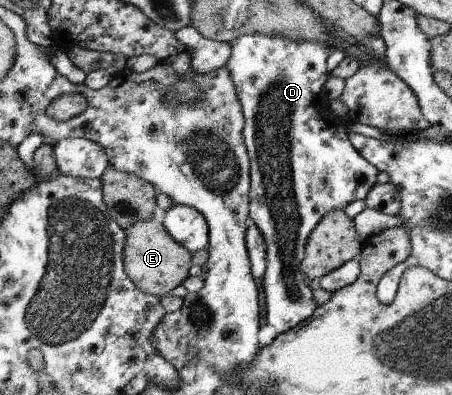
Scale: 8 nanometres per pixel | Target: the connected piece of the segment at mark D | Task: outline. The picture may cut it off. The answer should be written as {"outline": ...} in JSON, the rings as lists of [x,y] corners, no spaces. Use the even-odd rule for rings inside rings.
{"outline":[[[239,35],[234,41],[229,42],[232,46],[231,58],[227,61],[225,68],[230,71],[237,87],[238,97],[241,99],[242,111],[245,115],[245,143],[246,149],[251,150],[251,220],[259,227],[266,241],[268,262],[266,274],[263,278],[265,290],[265,304],[267,305],[267,324],[273,326],[278,334],[287,333],[291,329],[305,324],[313,316],[319,304],[314,299],[314,291],[308,286],[305,274],[301,270],[301,262],[306,256],[306,242],[313,230],[318,226],[318,222],[326,216],[330,210],[343,209],[355,200],[364,200],[369,191],[378,183],[377,176],[380,170],[373,166],[358,150],[355,150],[350,141],[351,126],[348,126],[348,119],[331,110],[330,100],[326,96],[323,88],[325,81],[330,77],[327,71],[327,62],[331,62],[331,54],[335,54],[335,48],[324,43],[309,43],[303,39],[286,39],[282,36],[269,35]]]}

